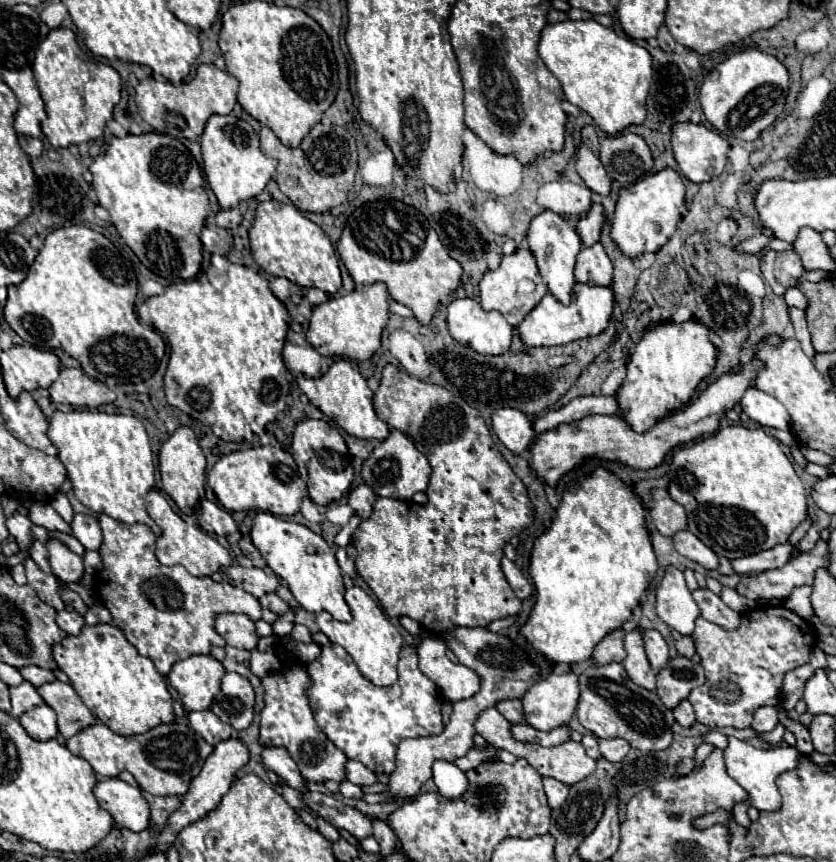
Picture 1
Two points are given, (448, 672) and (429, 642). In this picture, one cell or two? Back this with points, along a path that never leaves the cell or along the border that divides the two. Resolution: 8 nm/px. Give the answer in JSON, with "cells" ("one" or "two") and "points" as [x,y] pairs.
{"cells":"one","points":[[430,663]]}

